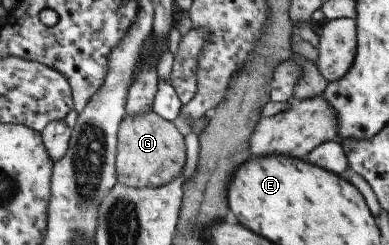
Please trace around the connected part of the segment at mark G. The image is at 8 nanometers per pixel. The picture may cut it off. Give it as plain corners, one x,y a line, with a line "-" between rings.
153,111
124,116
117,127
115,177
124,187
157,188
182,173
185,152
184,134
177,123
164,121

